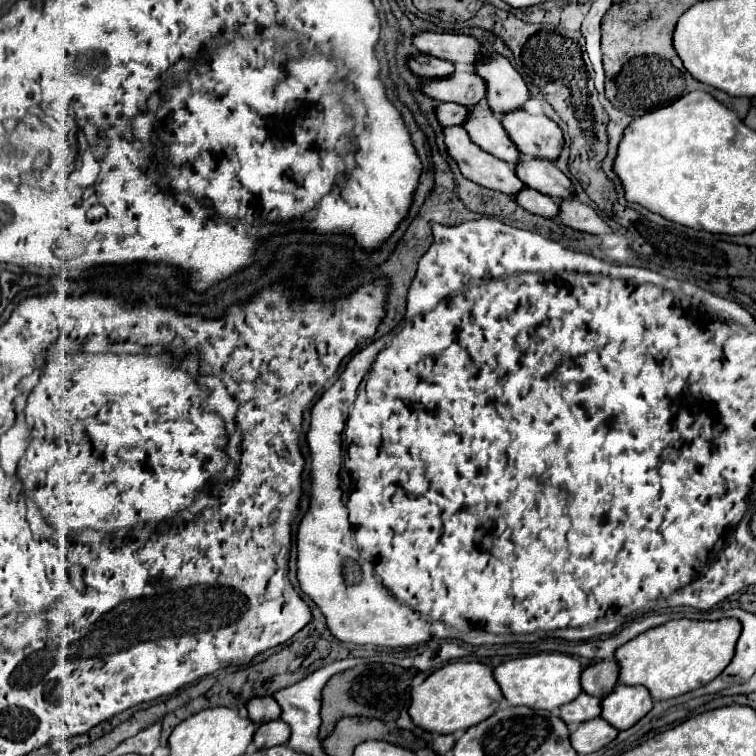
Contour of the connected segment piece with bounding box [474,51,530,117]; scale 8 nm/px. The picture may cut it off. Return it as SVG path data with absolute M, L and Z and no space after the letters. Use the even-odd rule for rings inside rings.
M492 51L492 61L484 61L484 65L476 65L474 73L484 77L486 83L486 101L490 109L500 117L512 109L520 109L526 99L530 99L528 87L520 73L510 65L510 61L496 51Z

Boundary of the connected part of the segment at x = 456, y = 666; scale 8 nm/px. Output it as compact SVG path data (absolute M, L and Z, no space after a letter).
M448 663L442 669L430 673L418 687L412 689L410 693L410 717L416 727L436 733L436 735L446 735L446 733L456 733L456 731L466 731L468 727L482 723L488 719L498 703L502 703L504 697L500 693L498 683L492 677L492 669L482 665L482 663Z

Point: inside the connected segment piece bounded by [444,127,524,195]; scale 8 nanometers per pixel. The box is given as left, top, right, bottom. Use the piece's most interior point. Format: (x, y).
(477, 165)

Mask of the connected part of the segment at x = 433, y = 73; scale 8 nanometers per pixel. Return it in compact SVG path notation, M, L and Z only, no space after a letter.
M418 51L408 55L408 67L416 77L422 77L422 79L448 77L454 71L454 65L450 61L436 59L432 55L424 55L424 53L418 53Z

